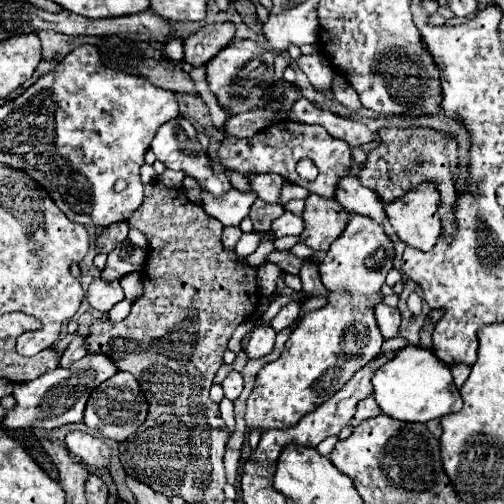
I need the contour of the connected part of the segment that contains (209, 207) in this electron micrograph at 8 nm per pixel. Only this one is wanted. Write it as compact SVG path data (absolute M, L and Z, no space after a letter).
M233 190L233 192L227 192L227 196L223 196L221 200L209 196L205 192L205 206L203 210L217 218L223 226L239 226L239 222L249 214L249 208L253 204L257 196L253 192L239 192L239 190Z

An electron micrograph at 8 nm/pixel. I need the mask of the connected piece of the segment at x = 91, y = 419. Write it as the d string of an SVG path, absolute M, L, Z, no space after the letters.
M117 372L115 376L101 382L91 392L87 406L85 406L83 422L87 428L101 434L103 438L111 438L111 440L121 442L127 436L131 436L145 422L145 416L147 416L147 400L141 394L137 380L129 372Z

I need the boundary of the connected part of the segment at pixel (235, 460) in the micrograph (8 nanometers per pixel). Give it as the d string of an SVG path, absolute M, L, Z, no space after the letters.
M227 450L225 452L225 472L227 472L227 482L229 484L235 484L237 476L239 476L239 458L241 454L239 452L233 452L233 450Z

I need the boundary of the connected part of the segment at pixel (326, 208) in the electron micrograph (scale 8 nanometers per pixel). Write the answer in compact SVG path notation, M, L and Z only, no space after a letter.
M311 194L305 200L303 222L305 230L299 236L299 242L311 250L329 250L331 242L339 238L349 220L349 212L337 204L337 200L325 200L317 194Z

